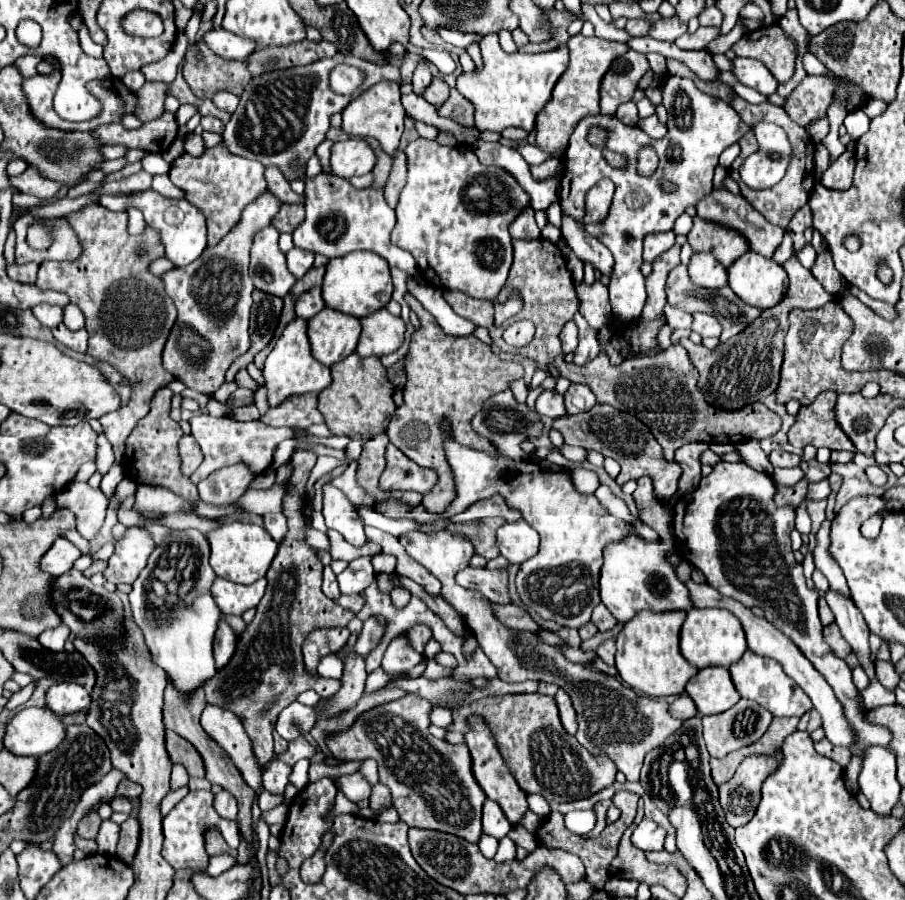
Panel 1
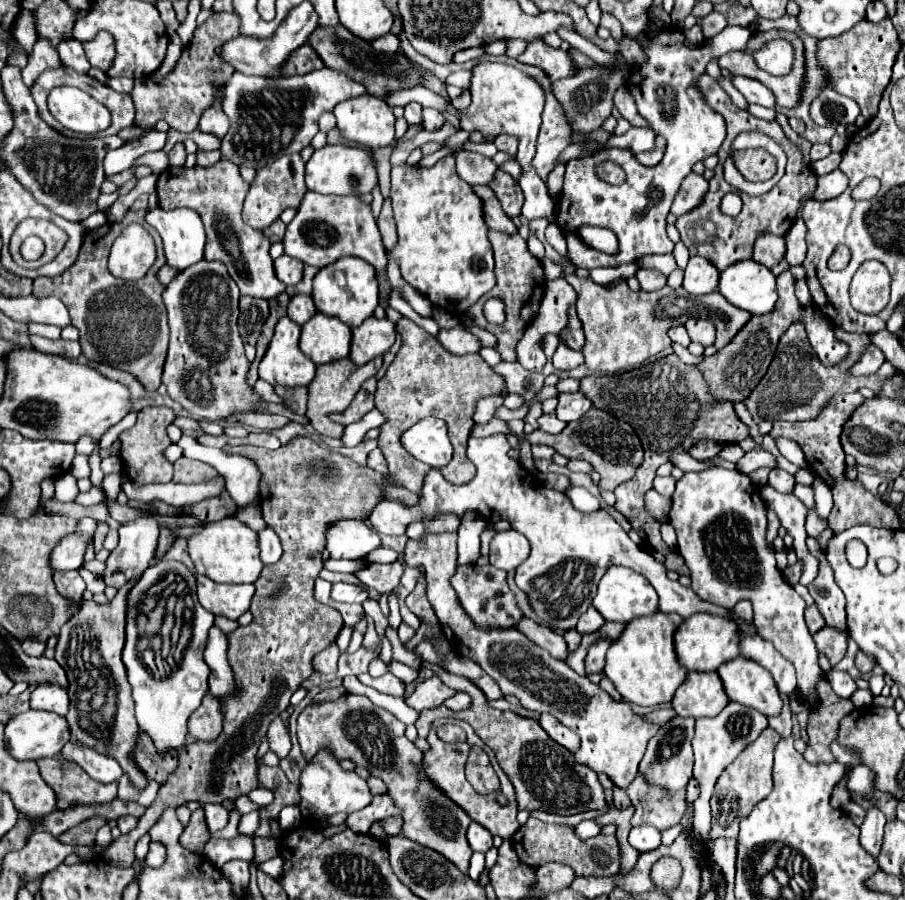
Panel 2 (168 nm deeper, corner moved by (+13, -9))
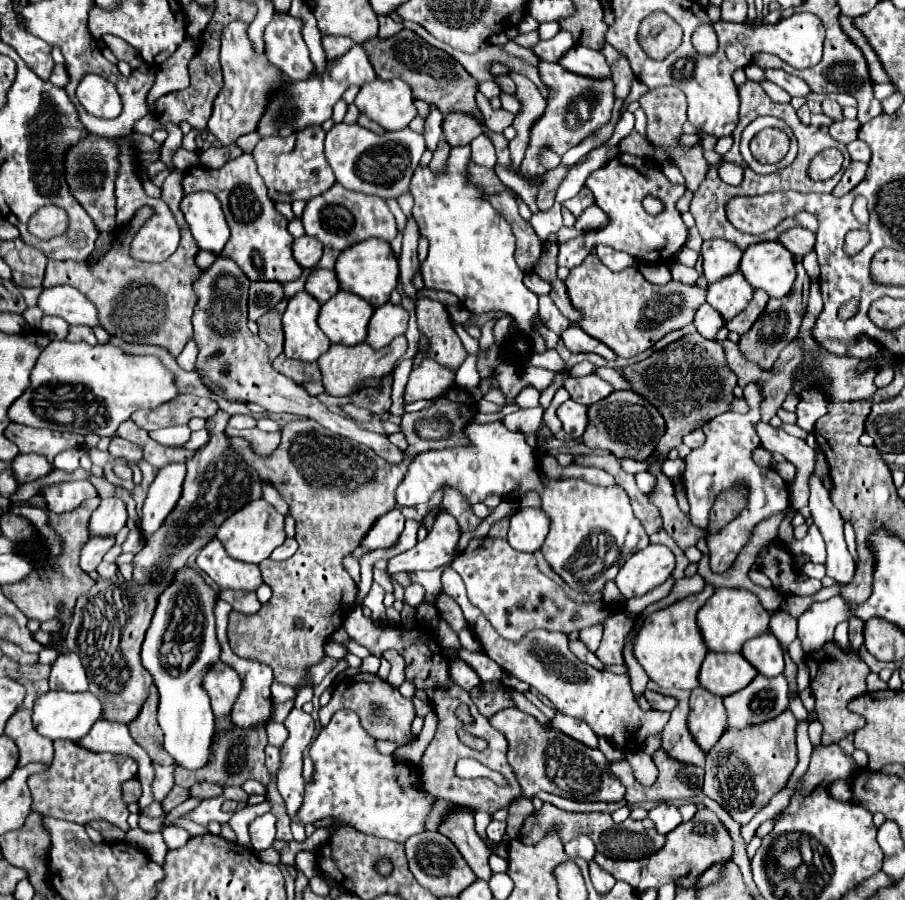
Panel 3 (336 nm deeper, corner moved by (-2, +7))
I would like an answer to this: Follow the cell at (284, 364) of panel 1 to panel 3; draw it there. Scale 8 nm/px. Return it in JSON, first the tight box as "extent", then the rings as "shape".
{"extent":[282,290,330,362],"shape":[[[306,290],[288,298],[286,312],[282,314],[286,356],[304,362],[316,362],[330,348],[330,340],[316,324],[318,312],[320,312],[318,300],[310,296]]]}

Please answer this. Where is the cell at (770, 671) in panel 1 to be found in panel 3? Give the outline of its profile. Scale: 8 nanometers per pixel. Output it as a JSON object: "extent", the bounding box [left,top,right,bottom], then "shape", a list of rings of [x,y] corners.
{"extent":[742,630,784,676],"shape":[[[770,630],[748,640],[742,648],[742,656],[764,676],[778,676],[784,672],[784,652]]]}

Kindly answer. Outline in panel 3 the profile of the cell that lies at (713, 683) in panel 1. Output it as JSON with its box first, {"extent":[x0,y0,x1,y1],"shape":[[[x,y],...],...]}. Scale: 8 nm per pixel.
{"extent":[700,652,756,696],"shape":[[[708,652],[700,670],[700,684],[718,696],[730,696],[756,678],[756,668],[742,654]]]}

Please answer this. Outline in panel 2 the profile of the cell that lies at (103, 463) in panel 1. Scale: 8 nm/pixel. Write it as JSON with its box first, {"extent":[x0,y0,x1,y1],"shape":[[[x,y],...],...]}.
{"extent":[69,454,91,478],"shape":[[[77,454],[77,456],[73,458],[73,466],[71,466],[69,472],[71,472],[75,478],[89,478],[89,474],[91,474],[91,468],[89,468],[89,456]]]}

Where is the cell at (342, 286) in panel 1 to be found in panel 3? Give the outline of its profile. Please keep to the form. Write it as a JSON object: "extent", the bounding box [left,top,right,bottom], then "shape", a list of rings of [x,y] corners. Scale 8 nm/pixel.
{"extent":[336,240,398,308],"shape":[[[362,240],[360,244],[354,244],[352,248],[346,248],[340,252],[336,260],[336,276],[340,280],[340,288],[348,290],[352,294],[362,296],[368,300],[374,308],[388,302],[390,292],[398,286],[398,260],[392,252],[392,246],[384,240]]]}

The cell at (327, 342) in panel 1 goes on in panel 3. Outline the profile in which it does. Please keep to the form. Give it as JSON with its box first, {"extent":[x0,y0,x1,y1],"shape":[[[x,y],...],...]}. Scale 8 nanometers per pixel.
{"extent":[318,290,374,346],"shape":[[[340,290],[322,304],[318,326],[334,344],[354,346],[366,340],[366,326],[374,308],[360,296]]]}

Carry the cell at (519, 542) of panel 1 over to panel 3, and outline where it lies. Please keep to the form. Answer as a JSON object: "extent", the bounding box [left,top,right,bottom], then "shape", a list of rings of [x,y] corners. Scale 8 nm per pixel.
{"extent":[508,508,550,552],"shape":[[[520,508],[510,518],[508,544],[518,552],[540,550],[550,530],[550,518],[540,508]]]}

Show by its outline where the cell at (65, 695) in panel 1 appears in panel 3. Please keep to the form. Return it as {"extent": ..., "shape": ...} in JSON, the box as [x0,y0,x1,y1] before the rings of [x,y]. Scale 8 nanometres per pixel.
{"extent":[50,652,88,692],"shape":[[[74,652],[58,654],[50,672],[50,690],[66,690],[66,692],[86,692],[88,678],[86,670]]]}

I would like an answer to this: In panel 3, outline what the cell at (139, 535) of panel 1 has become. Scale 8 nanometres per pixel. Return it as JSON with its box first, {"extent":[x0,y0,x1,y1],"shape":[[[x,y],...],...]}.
{"extent":[142,462,186,532],"shape":[[[182,462],[168,464],[158,470],[148,490],[144,508],[142,508],[142,530],[144,532],[156,532],[156,528],[160,528],[160,524],[172,512],[172,508],[176,506],[180,498],[184,476],[186,476],[186,466]]]}

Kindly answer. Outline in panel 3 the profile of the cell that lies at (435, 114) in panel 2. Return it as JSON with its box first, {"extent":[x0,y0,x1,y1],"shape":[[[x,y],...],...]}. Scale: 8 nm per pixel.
{"extent":[444,112,482,146],"shape":[[[452,112],[452,116],[444,118],[444,138],[450,146],[466,146],[470,144],[476,136],[482,134],[482,128],[476,118],[464,116],[462,112]]]}

